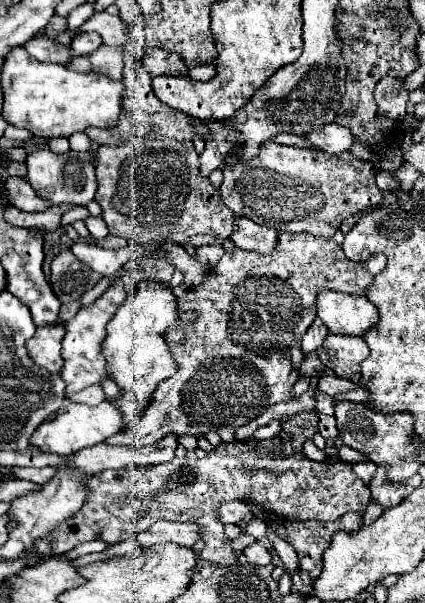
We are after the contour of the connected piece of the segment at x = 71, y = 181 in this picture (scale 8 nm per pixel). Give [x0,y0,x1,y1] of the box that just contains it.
[27,146,97,206]

